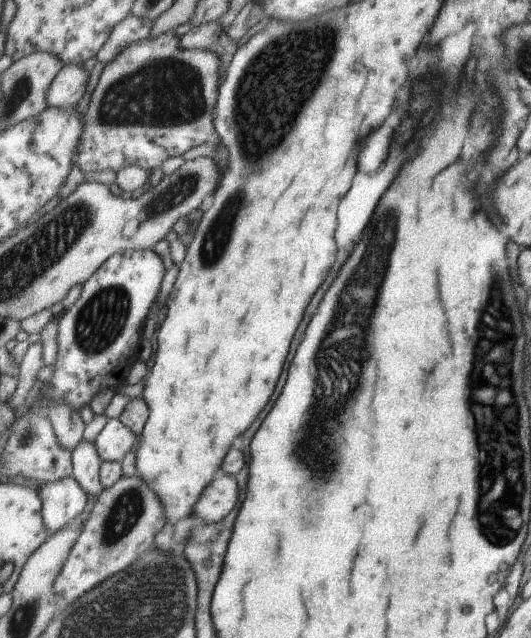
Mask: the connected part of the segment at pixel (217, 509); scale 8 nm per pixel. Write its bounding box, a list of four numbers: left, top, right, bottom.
[196,472,240,522]

